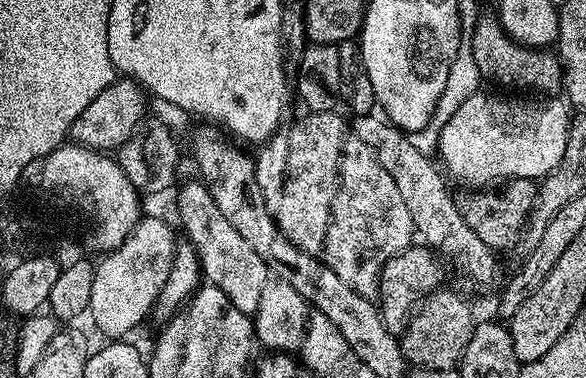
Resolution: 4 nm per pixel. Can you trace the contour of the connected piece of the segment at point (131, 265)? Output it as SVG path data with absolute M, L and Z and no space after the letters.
M153 216L142 217L122 246L110 251L95 268L94 287L88 308L98 330L109 340L126 337L152 311L154 300L170 275L177 236L170 226Z

